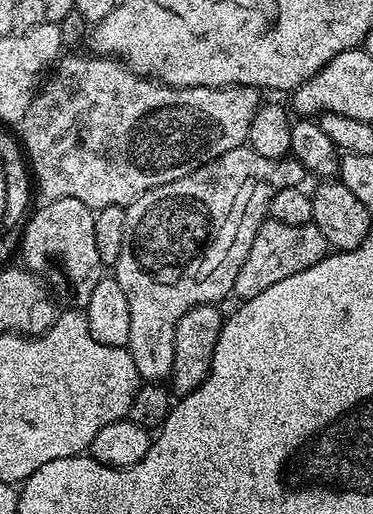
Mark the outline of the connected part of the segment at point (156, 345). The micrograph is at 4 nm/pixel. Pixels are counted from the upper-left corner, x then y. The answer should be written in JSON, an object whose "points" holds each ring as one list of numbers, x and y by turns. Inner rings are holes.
{"points":[[242,146,227,150,227,154,175,182,144,192,134,204,125,208,123,250,119,250,115,275,119,286,123,286,127,306,131,306,128,350,142,381,165,382,172,377,175,326,179,326,179,318,195,306,217,304,232,293,235,278,239,278,239,266,243,266,259,226,269,215,271,198,279,190,298,187,306,176,304,166,295,159,263,158,254,148]]}

